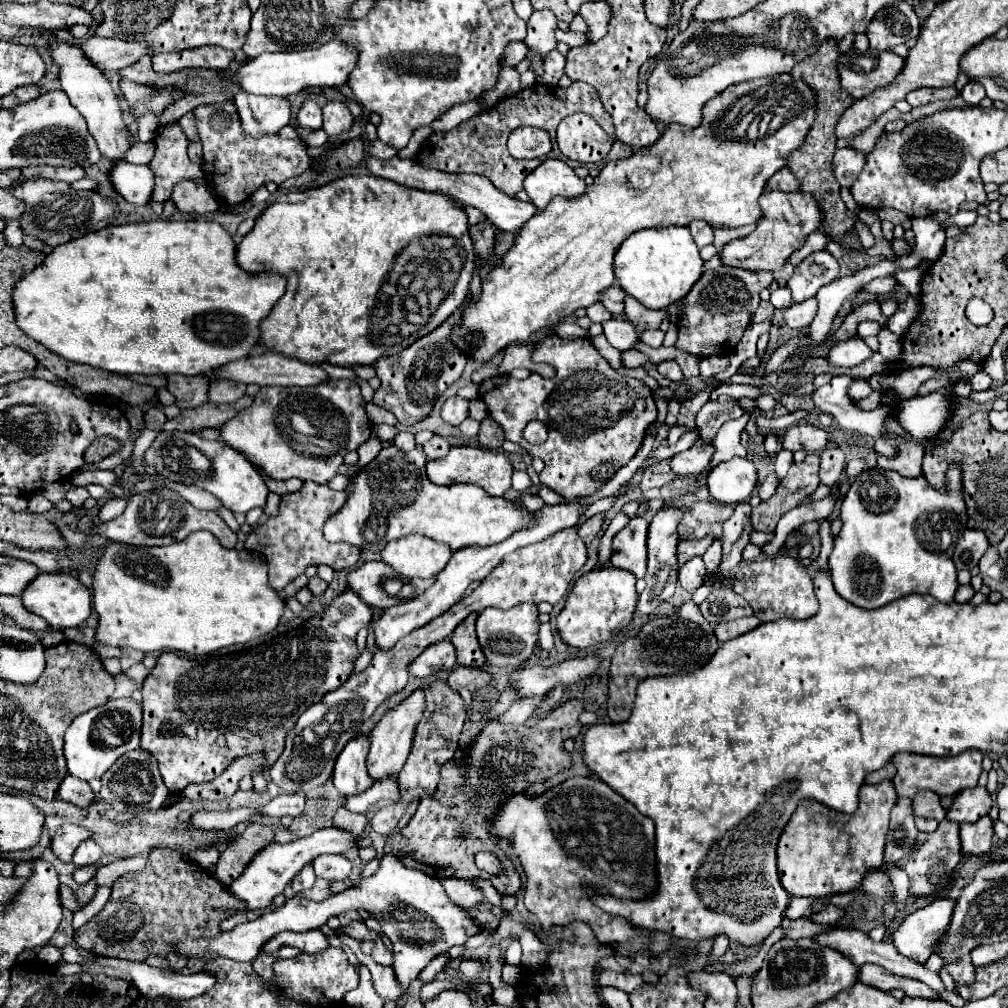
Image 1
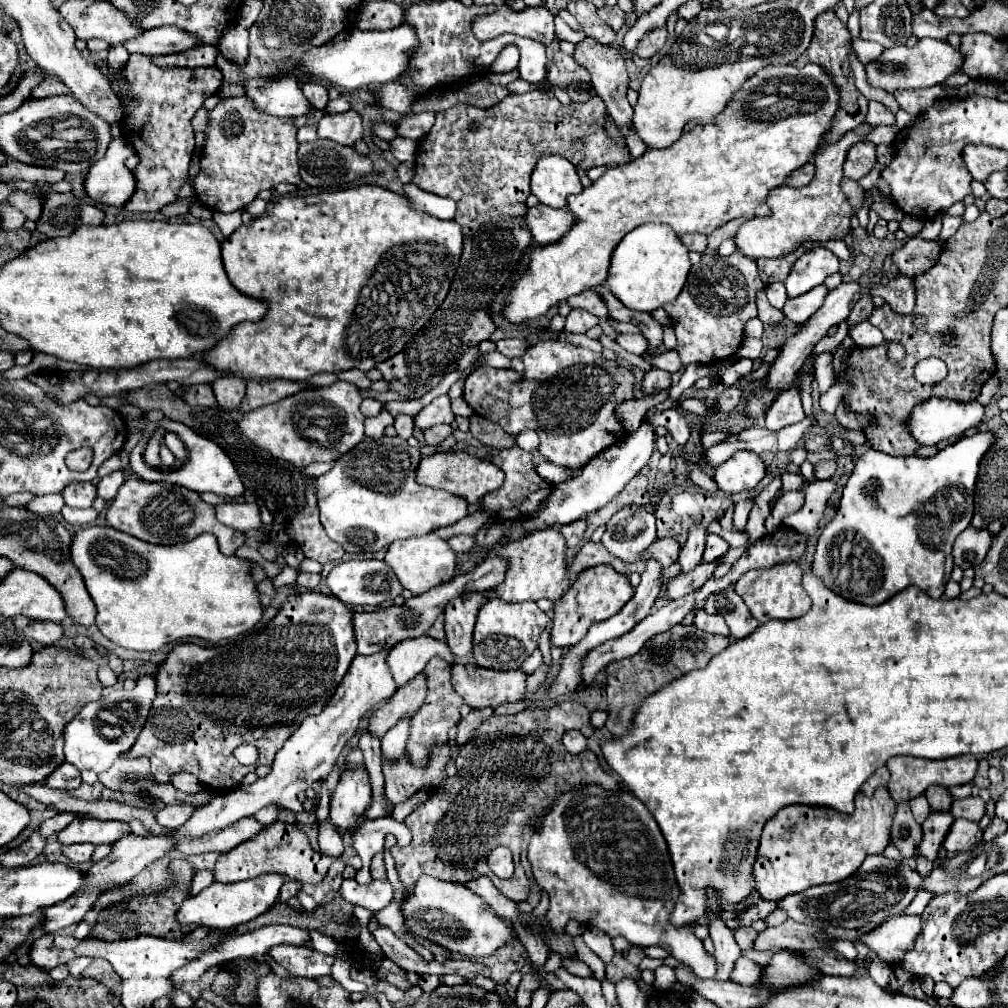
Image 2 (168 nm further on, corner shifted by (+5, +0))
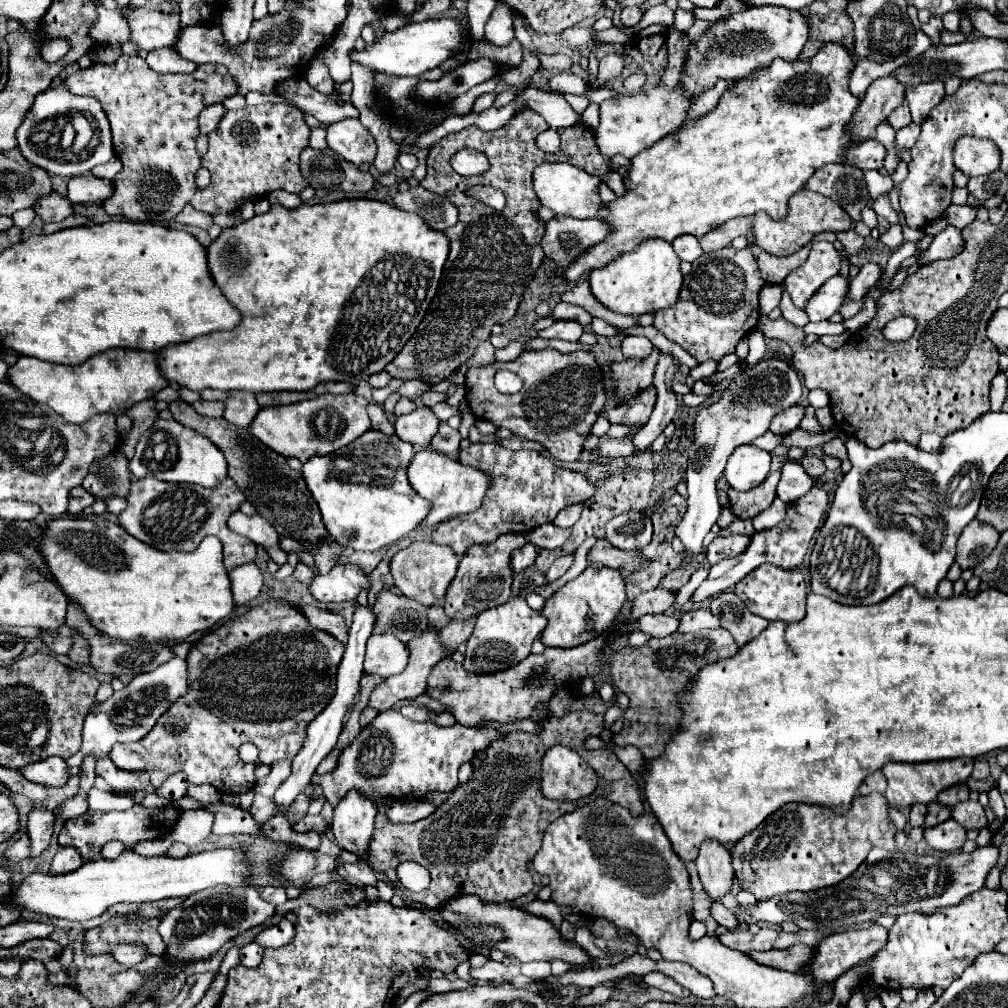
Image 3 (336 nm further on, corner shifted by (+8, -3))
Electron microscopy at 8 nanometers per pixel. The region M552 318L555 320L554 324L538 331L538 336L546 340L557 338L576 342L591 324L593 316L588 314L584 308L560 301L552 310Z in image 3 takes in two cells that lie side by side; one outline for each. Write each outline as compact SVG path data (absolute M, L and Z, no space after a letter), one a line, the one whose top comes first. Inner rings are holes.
M560 301L552 310L552 318L555 321L574 321L583 326L583 328L587 328L591 324L593 316L588 314L584 308Z
M555 321L552 326L544 330L538 331L538 336L540 338L546 338L546 340L561 339L569 342L576 342L583 335L586 328L583 328L580 324L574 321Z

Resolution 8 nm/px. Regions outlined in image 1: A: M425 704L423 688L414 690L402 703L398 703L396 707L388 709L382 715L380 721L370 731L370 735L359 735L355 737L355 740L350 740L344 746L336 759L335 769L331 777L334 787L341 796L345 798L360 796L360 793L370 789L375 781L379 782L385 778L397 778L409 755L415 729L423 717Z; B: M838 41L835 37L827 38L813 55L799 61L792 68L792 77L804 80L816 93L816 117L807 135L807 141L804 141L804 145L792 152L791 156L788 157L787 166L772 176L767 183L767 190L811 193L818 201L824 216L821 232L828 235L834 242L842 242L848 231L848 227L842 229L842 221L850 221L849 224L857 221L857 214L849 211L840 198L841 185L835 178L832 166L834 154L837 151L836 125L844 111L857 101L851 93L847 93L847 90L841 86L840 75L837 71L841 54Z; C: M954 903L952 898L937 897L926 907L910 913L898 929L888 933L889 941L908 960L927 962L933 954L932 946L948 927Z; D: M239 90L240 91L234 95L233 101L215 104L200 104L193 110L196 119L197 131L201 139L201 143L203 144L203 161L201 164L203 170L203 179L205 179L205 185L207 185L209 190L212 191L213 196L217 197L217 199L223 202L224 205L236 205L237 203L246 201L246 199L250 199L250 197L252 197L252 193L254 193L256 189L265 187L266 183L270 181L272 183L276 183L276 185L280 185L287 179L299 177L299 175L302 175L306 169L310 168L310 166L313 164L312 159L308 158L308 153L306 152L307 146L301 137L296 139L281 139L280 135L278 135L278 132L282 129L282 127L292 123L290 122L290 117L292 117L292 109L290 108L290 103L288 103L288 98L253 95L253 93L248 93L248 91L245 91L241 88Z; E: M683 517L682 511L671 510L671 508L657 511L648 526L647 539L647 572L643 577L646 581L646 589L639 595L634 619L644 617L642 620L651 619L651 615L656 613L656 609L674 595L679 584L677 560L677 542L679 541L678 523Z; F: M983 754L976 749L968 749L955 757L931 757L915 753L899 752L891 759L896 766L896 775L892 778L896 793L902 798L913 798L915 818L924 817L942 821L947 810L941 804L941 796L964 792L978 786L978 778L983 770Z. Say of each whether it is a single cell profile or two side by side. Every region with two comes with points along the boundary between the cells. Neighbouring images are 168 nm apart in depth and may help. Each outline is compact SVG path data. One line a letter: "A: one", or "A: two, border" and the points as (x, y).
A: two, border (368, 736), (366, 768), (367, 772), (375, 780)
B: two, border (787, 165), (799, 182), (799, 190)
C: one
D: two, border (233, 101), (243, 131), (249, 137), (262, 136), (267, 132), (277, 132)
E: one
F: two, border (940, 796), (934, 790), (926, 788), (920, 790), (913, 798)

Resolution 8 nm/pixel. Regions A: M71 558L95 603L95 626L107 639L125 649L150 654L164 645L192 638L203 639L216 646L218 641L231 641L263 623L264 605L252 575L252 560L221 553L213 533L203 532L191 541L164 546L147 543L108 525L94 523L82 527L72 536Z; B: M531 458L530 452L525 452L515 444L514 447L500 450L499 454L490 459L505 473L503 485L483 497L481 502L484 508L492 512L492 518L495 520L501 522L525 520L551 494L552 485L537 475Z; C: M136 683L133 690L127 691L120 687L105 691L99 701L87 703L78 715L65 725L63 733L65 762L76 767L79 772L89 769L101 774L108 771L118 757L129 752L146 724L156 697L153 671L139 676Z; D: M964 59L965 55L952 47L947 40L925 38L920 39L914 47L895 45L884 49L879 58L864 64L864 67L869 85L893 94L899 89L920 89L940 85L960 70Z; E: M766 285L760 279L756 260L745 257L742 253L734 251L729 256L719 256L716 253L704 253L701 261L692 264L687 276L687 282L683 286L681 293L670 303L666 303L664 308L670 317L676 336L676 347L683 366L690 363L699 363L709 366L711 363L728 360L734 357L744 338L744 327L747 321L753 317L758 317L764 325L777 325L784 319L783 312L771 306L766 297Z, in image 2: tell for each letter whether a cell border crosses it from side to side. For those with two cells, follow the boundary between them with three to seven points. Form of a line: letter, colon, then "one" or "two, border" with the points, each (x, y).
A: one
B: one
C: one
D: one
E: two, border (764, 289), (761, 289), (755, 298), (757, 316)

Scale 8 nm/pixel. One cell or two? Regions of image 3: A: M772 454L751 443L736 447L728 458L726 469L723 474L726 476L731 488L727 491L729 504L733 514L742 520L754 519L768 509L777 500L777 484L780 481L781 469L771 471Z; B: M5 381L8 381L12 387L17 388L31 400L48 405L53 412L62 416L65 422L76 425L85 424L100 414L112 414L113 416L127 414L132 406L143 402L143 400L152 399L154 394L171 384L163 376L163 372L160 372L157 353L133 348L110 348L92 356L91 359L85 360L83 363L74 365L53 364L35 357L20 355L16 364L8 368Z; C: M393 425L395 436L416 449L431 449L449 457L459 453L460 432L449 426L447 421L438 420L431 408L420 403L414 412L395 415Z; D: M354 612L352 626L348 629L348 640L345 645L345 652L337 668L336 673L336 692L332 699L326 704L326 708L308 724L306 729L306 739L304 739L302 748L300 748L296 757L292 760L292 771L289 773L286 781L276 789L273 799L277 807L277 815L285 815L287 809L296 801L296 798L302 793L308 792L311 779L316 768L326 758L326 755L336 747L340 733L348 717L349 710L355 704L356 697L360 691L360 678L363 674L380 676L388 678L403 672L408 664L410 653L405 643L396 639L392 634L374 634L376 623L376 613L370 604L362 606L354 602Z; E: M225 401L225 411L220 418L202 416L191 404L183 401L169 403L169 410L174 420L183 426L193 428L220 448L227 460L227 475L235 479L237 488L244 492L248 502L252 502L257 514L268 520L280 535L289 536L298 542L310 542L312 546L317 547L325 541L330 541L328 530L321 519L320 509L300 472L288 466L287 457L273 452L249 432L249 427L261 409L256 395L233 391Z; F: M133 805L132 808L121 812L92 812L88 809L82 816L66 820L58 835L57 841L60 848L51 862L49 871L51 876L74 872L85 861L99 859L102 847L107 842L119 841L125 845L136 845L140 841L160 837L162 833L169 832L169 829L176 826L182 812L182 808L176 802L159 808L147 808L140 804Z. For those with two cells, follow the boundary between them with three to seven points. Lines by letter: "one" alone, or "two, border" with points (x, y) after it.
A: two, border (771, 471), (760, 483), (747, 490), (731, 488)
B: one
C: two, border (441, 421), (430, 440), (429, 448)
D: two, border (371, 634), (365, 641), (364, 646), (362, 662), (364, 673)
E: two, border (222, 417), (240, 428), (248, 429)
F: two, border (60, 847), (73, 847), (84, 861)

